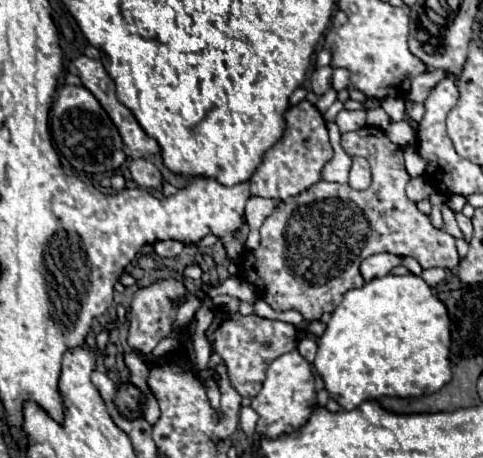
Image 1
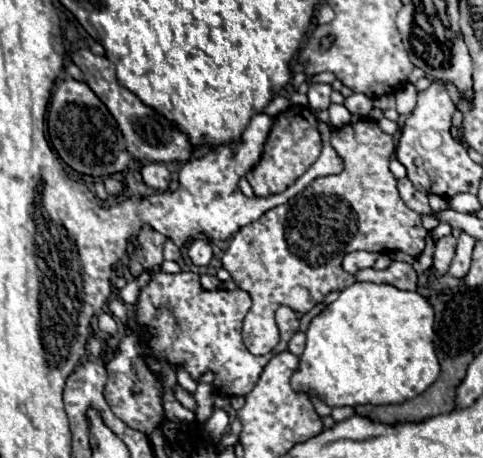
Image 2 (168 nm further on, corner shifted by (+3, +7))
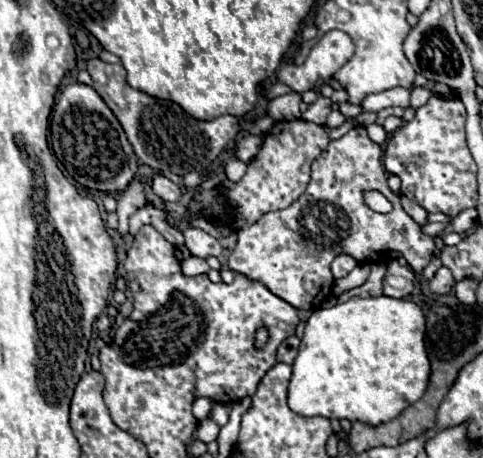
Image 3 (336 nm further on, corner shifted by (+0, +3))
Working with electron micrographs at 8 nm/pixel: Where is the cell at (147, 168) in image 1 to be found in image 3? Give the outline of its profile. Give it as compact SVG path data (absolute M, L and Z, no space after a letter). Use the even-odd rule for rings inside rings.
M154 176L152 190L154 190L154 192L156 192L164 202L178 202L178 200L182 198L180 186L174 184L172 180L164 178L164 176Z

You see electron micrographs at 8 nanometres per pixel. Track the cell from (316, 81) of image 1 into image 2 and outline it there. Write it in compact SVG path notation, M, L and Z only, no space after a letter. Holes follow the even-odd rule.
M311 82L309 84L309 108L313 110L325 110L329 108L331 100L329 100L329 94L331 94L331 86L329 84L321 84L321 82Z

